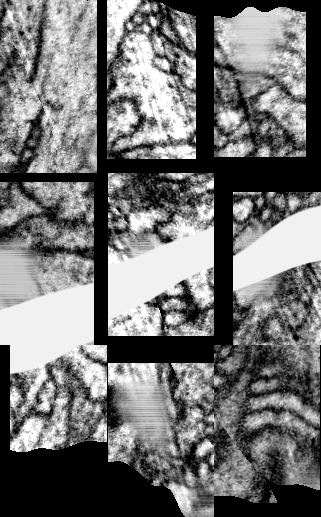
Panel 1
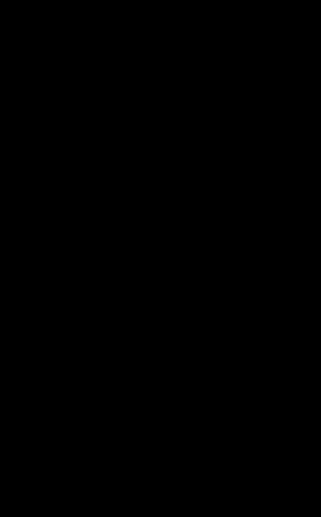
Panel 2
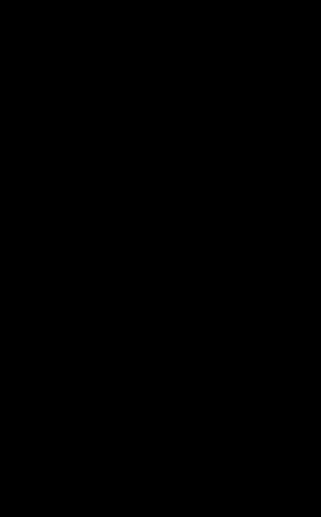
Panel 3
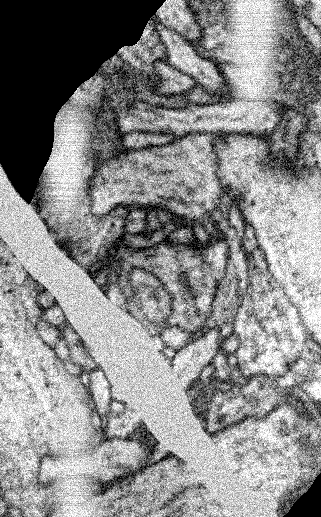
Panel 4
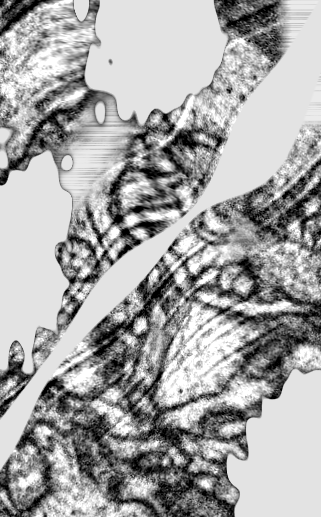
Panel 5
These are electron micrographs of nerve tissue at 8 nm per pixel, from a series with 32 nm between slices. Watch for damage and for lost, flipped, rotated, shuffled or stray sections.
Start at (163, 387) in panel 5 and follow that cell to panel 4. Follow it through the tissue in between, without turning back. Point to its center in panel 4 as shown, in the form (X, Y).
(180, 181)

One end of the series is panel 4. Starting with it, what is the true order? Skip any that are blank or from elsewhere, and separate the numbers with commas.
4, 1, 5

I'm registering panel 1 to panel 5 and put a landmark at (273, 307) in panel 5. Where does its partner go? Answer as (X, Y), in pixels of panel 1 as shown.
(168, 400)

